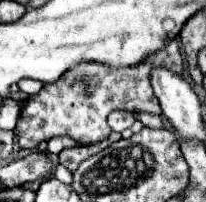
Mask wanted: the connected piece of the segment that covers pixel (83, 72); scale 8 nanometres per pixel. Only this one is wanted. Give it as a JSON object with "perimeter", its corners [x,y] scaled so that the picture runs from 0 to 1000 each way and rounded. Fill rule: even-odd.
{"perimeter":[[[854,188],[796,248],[767,248],[767,267],[718,267],[680,327],[544,347],[544,327],[485,327],[476,307],[388,307],[388,327],[311,356],[282,406],[214,416],[184,465],[126,485],[78,614],[97,733],[175,733],[262,673],[340,673],[388,723],[476,713],[534,673],[544,644],[515,614],[515,574],[563,535],[777,564],[767,485],[728,426],[728,347],[777,317],[883,366],[883,277]]]}

